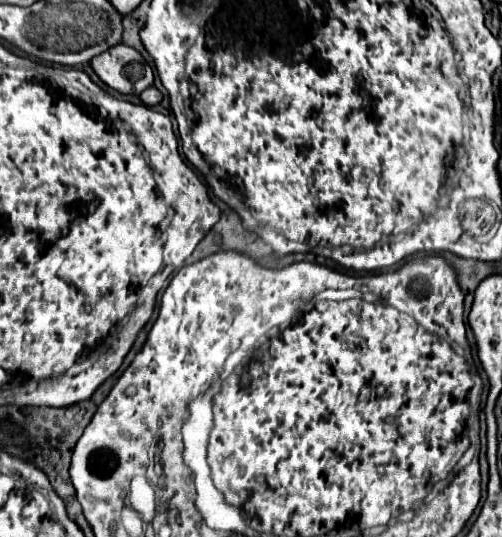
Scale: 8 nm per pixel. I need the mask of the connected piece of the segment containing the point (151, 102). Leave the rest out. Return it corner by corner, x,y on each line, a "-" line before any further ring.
151,86
151,88
147,88
139,98
143,100
143,104
147,104
147,106
155,106
155,104
159,104
159,102
161,102
163,94
161,94
155,86

